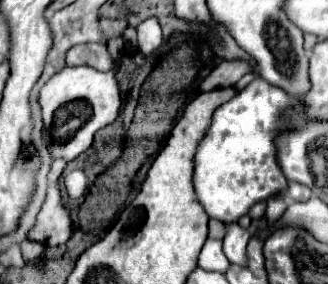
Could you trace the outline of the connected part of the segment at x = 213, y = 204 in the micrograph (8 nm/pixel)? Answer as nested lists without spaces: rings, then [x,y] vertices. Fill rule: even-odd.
[[[254,79],[214,111],[212,123],[194,155],[194,193],[208,217],[238,221],[254,203],[286,189],[286,177],[274,161],[274,137],[284,125],[280,113],[288,103],[290,99],[282,89],[264,83],[264,79]]]

